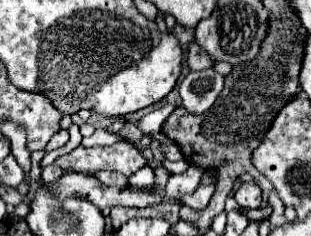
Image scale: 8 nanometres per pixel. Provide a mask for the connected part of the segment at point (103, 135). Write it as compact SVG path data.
M98 128L90 138L82 138L82 146L112 146L116 142L122 142L124 138L120 134L114 134L106 128Z

